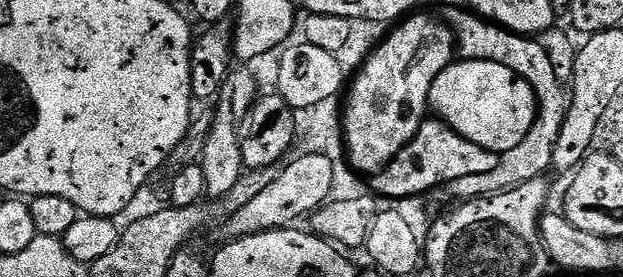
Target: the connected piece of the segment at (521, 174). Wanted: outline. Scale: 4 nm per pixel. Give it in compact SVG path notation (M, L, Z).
M566 93L560 97L542 97L542 101L538 104L538 114L534 116L532 127L528 131L528 135L524 135L520 147L512 147L512 151L501 154L497 166L492 171L448 182L444 186L444 192L450 197L458 197L457 199L488 197L502 193L505 189L514 189L517 185L523 185L537 177L545 178L546 172L551 172L554 163L556 139L560 139L562 134L567 108L568 97Z

